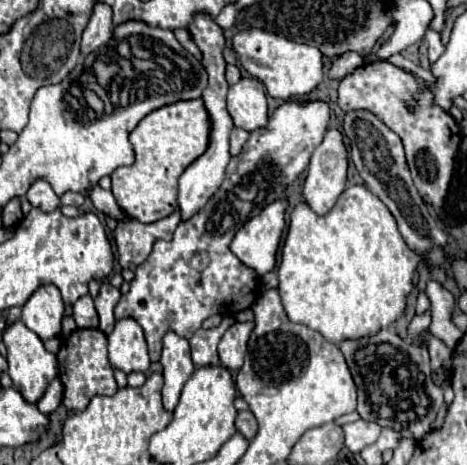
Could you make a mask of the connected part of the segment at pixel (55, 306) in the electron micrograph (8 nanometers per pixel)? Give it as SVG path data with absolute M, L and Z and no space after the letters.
M54 284L40 286L22 306L22 322L32 332L36 332L44 342L60 334L62 316L64 316L64 302L60 290Z

